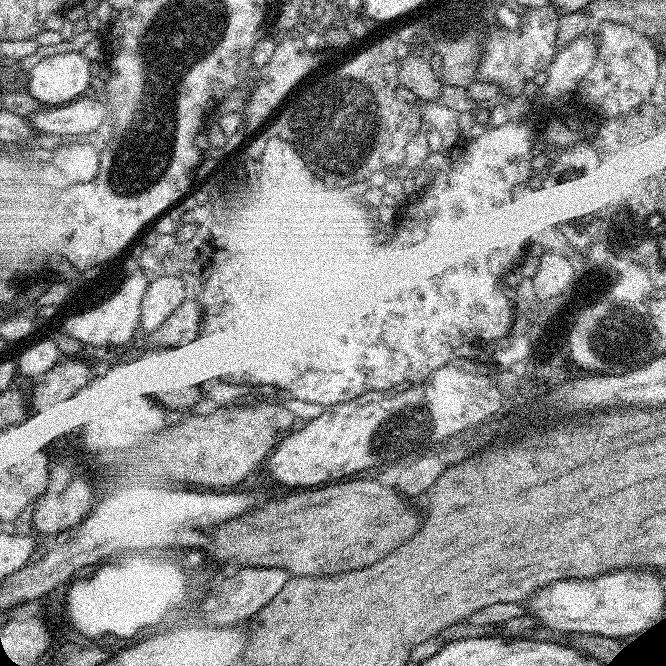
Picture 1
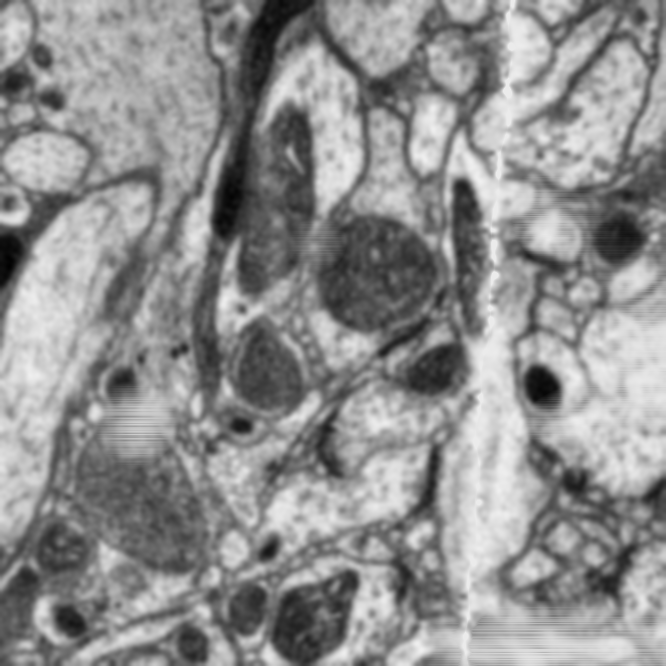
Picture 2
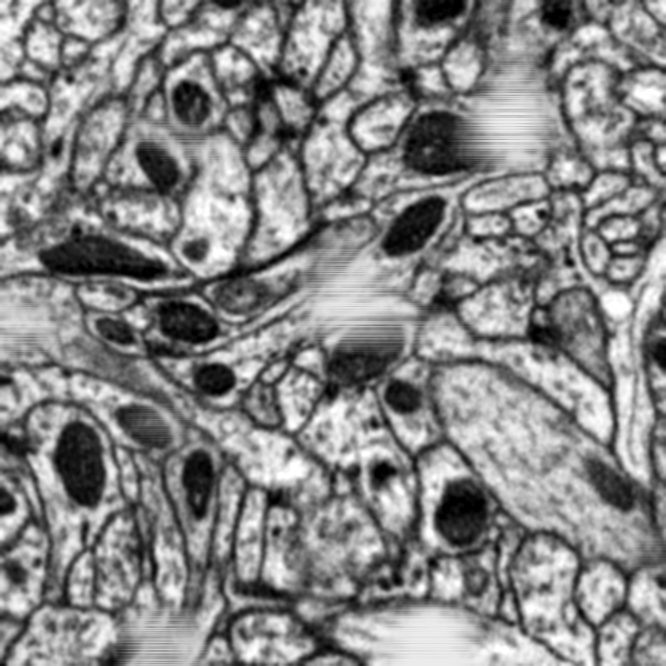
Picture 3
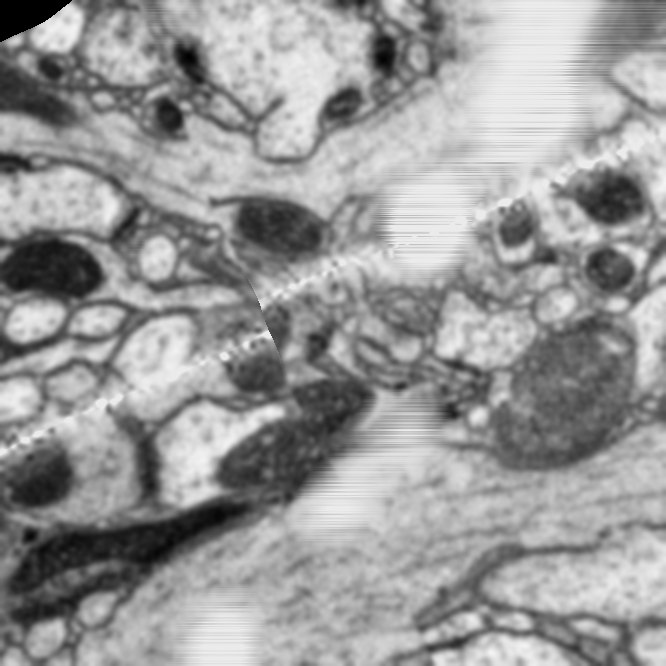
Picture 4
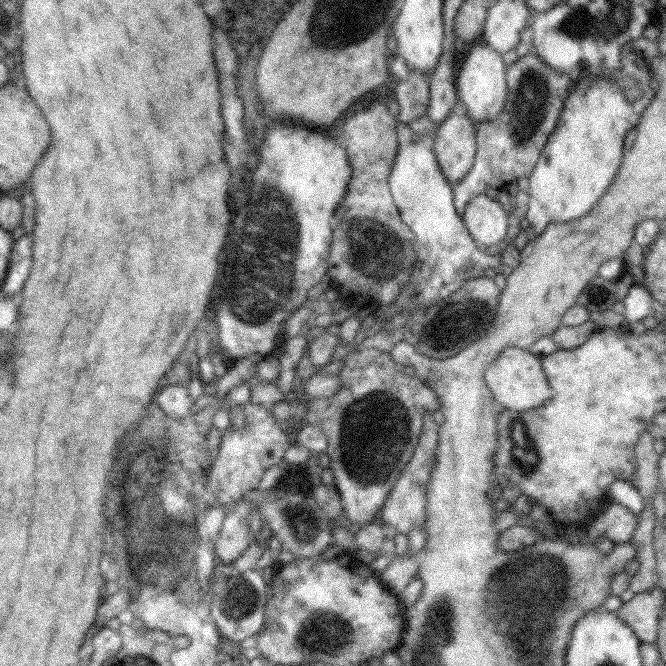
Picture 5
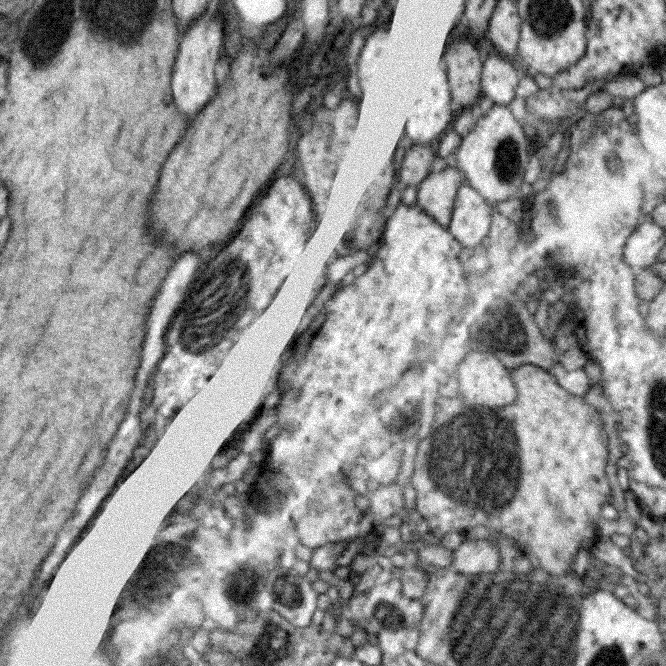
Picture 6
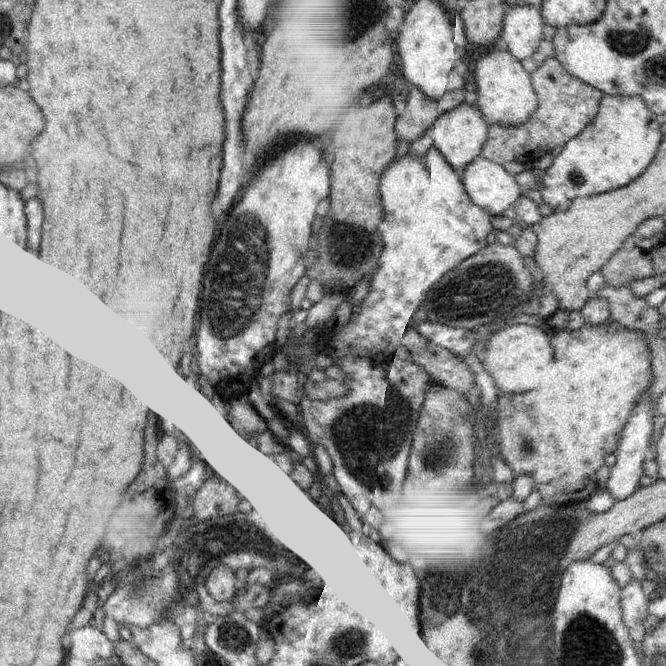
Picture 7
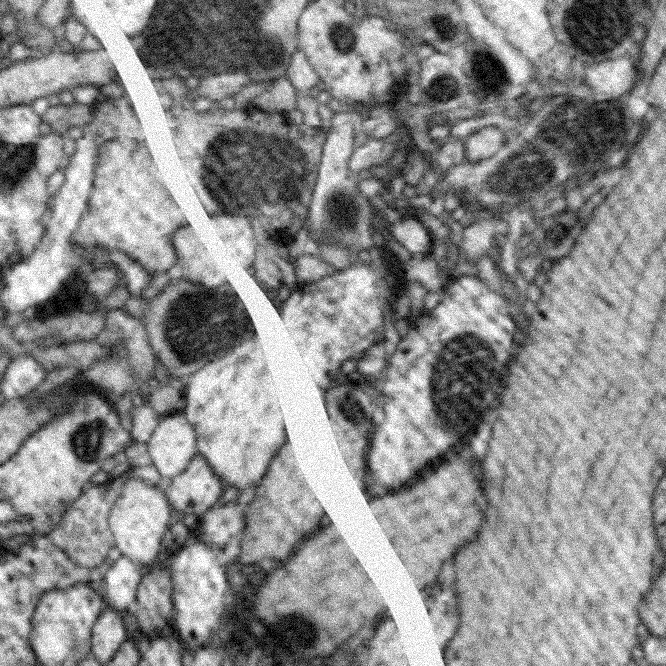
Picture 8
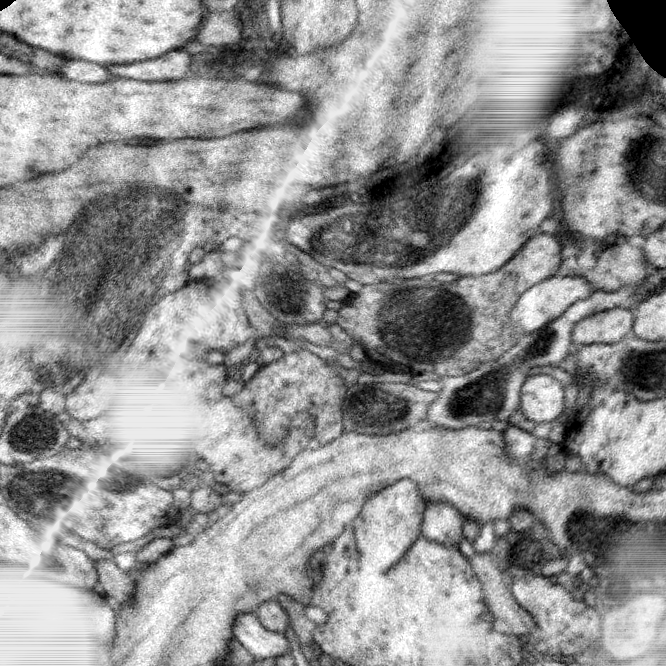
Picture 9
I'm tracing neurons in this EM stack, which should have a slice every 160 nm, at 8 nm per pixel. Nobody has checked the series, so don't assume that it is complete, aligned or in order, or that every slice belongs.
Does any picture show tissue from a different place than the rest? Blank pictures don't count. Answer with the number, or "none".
3

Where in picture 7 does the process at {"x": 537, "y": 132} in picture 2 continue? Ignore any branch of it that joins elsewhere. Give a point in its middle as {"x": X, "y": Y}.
{"x": 610, "y": 155}

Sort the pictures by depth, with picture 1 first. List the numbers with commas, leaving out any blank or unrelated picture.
1, 6, 8, 7, 5, 4, 9, 2

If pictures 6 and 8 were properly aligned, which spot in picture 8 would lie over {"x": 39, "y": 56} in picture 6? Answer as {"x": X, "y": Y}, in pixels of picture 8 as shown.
{"x": 600, "y": 657}

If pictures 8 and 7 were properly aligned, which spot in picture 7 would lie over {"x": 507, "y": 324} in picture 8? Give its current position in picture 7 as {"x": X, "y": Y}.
{"x": 193, "y": 363}

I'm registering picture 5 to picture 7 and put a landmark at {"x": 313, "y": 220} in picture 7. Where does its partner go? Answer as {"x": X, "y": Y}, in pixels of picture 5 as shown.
{"x": 329, "y": 218}

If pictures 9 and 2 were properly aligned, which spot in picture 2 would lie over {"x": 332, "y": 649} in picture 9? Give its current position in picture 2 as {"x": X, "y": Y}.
{"x": 608, "y": 497}

